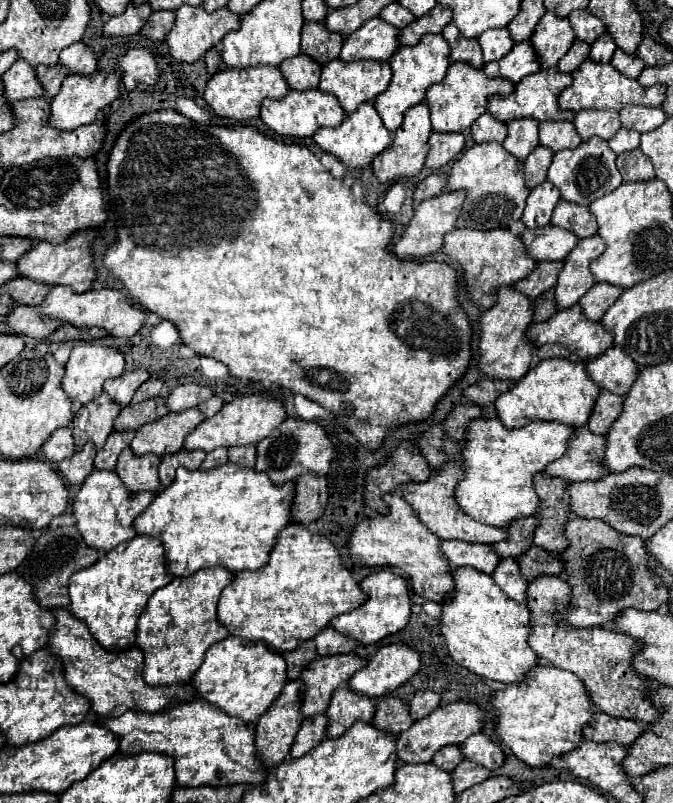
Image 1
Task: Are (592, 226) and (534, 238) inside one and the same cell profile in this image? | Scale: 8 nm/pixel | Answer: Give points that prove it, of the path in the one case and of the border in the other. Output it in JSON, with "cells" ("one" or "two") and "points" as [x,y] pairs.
{"cells":"two","points":[[551,224],[572,231],[580,239]]}

